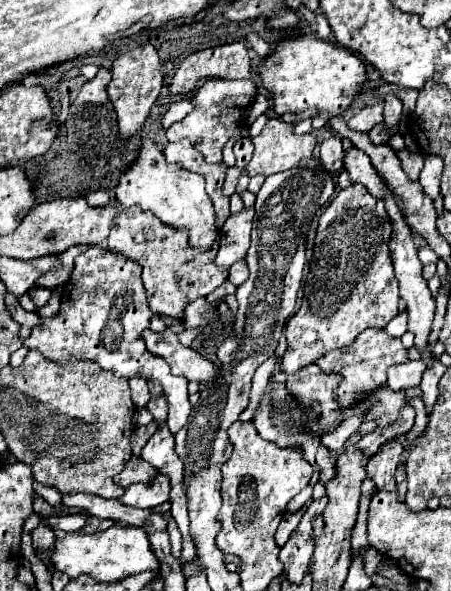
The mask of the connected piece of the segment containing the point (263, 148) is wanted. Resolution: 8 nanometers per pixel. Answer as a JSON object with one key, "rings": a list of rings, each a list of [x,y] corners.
{"rings":[[[270,119],[260,135],[252,137],[254,157],[246,165],[248,177],[272,175],[292,167],[300,167],[302,159],[308,159],[316,147],[316,135],[294,135],[290,125],[280,119]]]}

